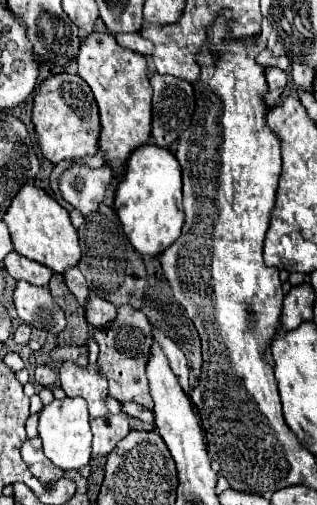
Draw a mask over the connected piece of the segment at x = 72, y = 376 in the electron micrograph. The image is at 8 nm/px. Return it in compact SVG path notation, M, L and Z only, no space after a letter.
M62 360L60 384L66 396L80 396L88 402L88 410L92 418L108 414L108 408L106 408L108 384L98 364L78 366L72 360Z

